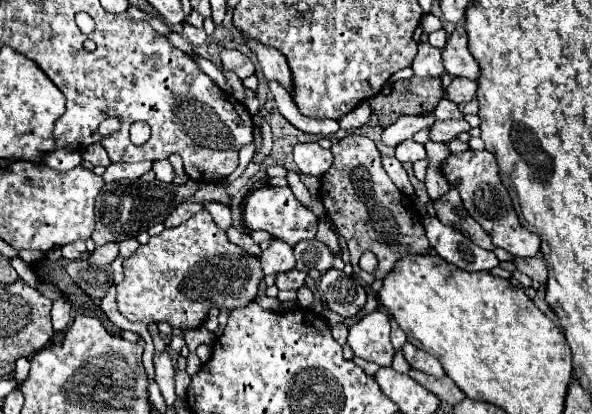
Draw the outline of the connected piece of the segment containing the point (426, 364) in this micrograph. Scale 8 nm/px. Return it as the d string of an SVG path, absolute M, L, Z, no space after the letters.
M406 343L402 351L404 351L406 361L408 361L414 369L420 369L420 371L424 371L424 373L428 373L428 375L434 375L434 377L444 377L444 375L446 375L438 359L434 359L434 357L428 355L426 351L414 347L412 343Z

